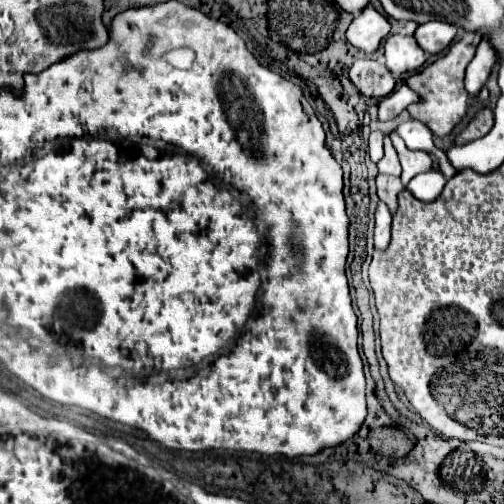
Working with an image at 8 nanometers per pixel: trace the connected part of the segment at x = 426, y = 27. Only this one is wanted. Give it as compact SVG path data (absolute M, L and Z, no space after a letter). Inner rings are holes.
M430 21L430 23L424 23L416 29L414 37L416 41L420 41L420 47L426 51L426 53L442 53L456 37L458 29L456 25L452 23L444 23L444 21Z

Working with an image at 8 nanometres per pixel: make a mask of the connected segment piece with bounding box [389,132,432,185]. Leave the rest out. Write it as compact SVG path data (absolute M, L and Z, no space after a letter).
M395 132L389 134L391 141L398 151L400 163L402 163L402 183L406 185L414 175L418 173L426 173L432 167L432 159L426 151L410 151L406 149L406 145L402 138Z

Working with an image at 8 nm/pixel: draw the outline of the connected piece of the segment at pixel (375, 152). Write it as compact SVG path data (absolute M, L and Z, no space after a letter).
M370 133L370 147L368 147L368 153L370 153L370 159L374 163L378 163L382 159L382 135L378 133Z

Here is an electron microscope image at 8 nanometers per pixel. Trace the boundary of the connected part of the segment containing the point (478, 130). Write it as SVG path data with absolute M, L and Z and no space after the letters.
M480 107L470 122L456 135L454 143L463 145L487 134L494 124L494 113L490 107Z

